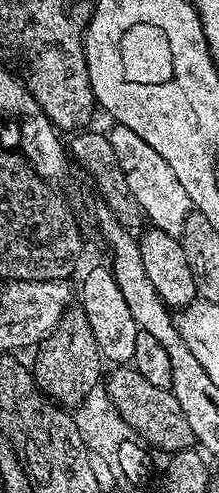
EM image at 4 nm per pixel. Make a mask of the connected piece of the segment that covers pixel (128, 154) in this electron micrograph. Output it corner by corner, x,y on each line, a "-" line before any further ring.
114,125
111,128
108,134
116,161
120,161
120,169
124,169
124,178
128,180
128,189
132,189
132,197
140,201
140,209
149,226
175,237
181,236
184,223
192,210
188,193
184,193
184,185
176,181
176,173
172,173
168,161
164,161
164,157
160,157
160,153
156,153
148,141
143,141
127,127

